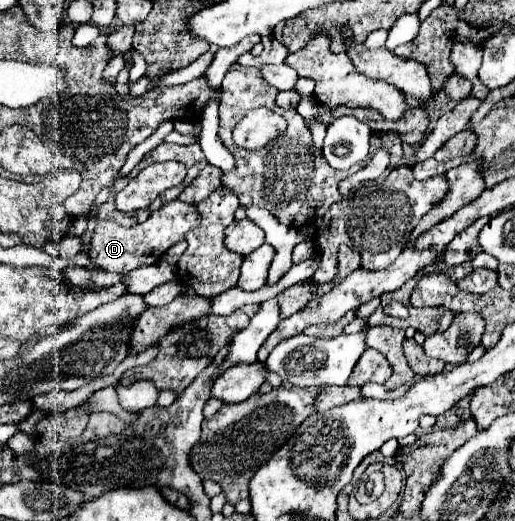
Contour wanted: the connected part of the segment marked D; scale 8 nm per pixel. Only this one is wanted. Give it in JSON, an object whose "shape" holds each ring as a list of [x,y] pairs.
{"shape":[[[173,200],[155,210],[145,222],[133,228],[115,228],[113,220],[97,220],[97,228],[91,240],[91,258],[95,264],[107,272],[129,272],[137,266],[157,264],[161,254],[165,254],[173,244],[181,242],[185,234],[201,222],[195,206],[181,200]]]}

